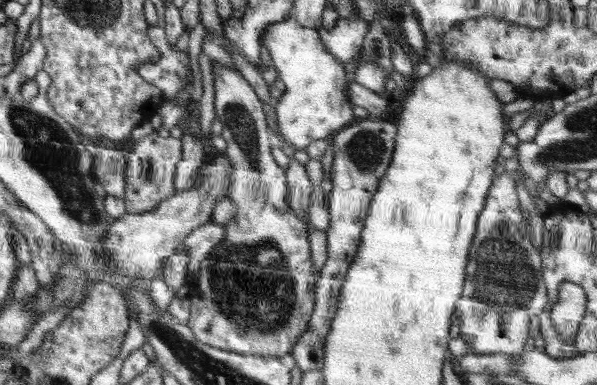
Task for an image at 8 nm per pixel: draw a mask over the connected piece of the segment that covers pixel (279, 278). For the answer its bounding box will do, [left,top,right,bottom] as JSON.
[187,61,316,360]

